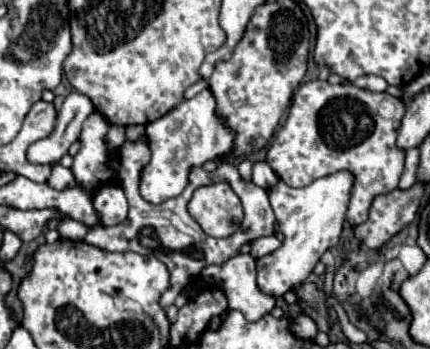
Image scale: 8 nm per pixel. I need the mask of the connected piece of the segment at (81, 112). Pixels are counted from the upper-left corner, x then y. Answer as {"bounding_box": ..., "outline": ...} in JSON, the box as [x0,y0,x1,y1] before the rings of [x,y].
{"bounding_box":[27,91,95,165],"outline":[[[71,91],[57,113],[57,125],[53,133],[41,141],[35,141],[27,149],[27,161],[49,165],[59,163],[59,159],[67,153],[71,143],[79,139],[81,125],[93,113],[93,109],[95,107],[87,95]]]}

